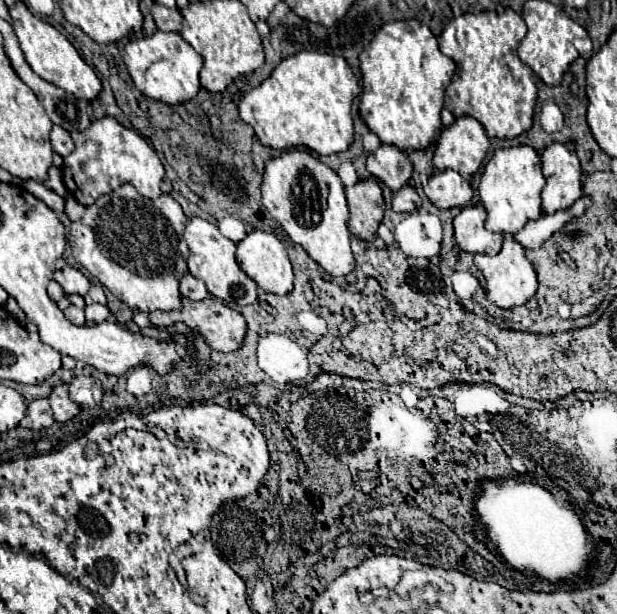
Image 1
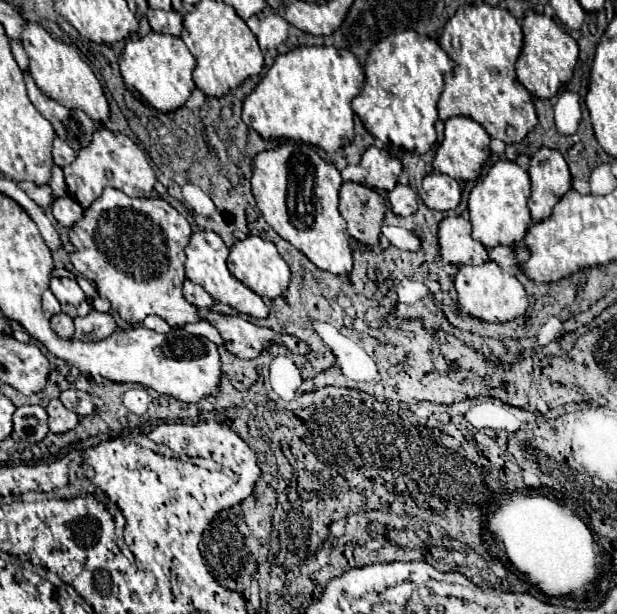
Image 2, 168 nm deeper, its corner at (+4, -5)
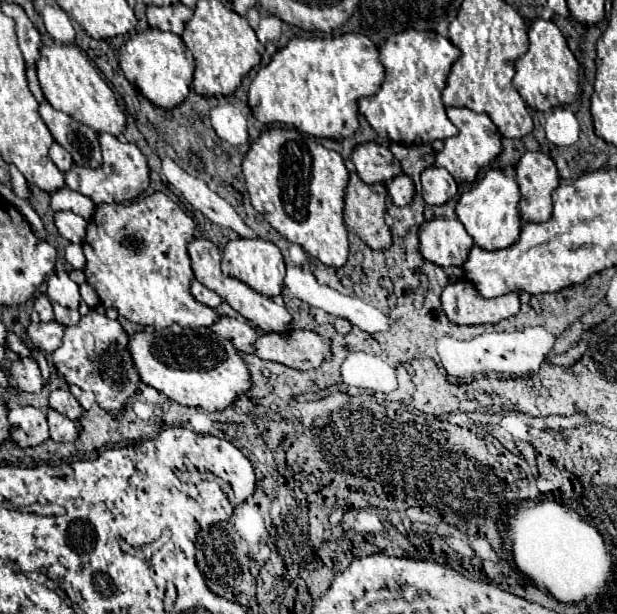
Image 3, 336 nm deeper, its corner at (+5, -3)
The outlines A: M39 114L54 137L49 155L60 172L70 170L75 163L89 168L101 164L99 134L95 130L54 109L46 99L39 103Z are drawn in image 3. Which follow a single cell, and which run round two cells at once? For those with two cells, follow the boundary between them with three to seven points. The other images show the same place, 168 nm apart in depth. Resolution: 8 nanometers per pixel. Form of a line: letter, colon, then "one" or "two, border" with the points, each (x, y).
A: two, border (55, 142), (57, 141), (70, 154), (74, 163)

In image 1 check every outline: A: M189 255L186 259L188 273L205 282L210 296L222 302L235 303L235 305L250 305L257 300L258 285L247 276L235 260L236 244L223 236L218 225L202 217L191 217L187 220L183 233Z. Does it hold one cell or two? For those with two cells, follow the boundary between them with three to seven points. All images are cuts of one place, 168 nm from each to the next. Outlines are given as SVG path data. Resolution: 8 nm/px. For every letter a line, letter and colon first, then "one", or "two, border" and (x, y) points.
A: one

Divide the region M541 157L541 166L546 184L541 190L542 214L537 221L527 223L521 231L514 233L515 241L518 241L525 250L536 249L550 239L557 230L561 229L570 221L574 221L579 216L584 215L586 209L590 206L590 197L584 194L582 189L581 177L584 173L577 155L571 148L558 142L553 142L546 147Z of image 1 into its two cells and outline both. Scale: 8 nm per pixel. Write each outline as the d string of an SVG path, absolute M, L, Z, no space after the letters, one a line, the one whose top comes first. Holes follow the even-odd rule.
M553 142L540 157L546 179L541 190L542 212L554 215L557 211L569 209L584 195L581 183L584 173L574 151L561 143Z
M584 194L569 209L557 211L554 215L542 213L537 221L527 223L521 231L514 233L513 237L525 250L536 249L564 225L584 215L589 206L590 197Z

